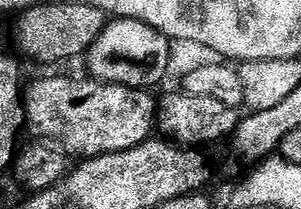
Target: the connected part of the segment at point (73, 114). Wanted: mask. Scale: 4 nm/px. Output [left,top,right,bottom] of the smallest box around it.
[22,76,157,158]

